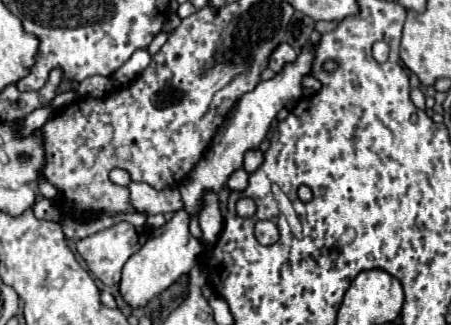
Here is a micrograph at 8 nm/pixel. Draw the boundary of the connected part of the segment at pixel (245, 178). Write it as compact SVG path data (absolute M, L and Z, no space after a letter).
M239 169L239 171L235 171L235 173L229 177L227 187L229 187L231 191L245 191L245 189L247 189L247 183L249 183L249 175L245 173L245 169Z

